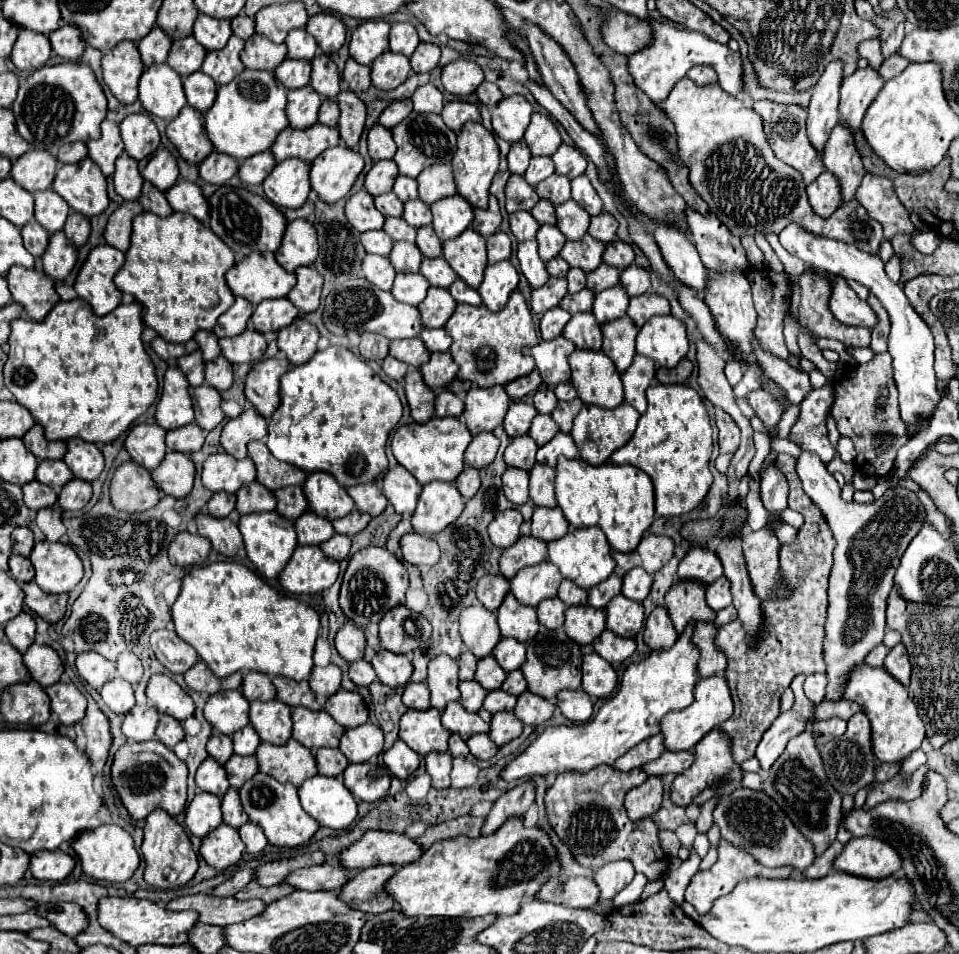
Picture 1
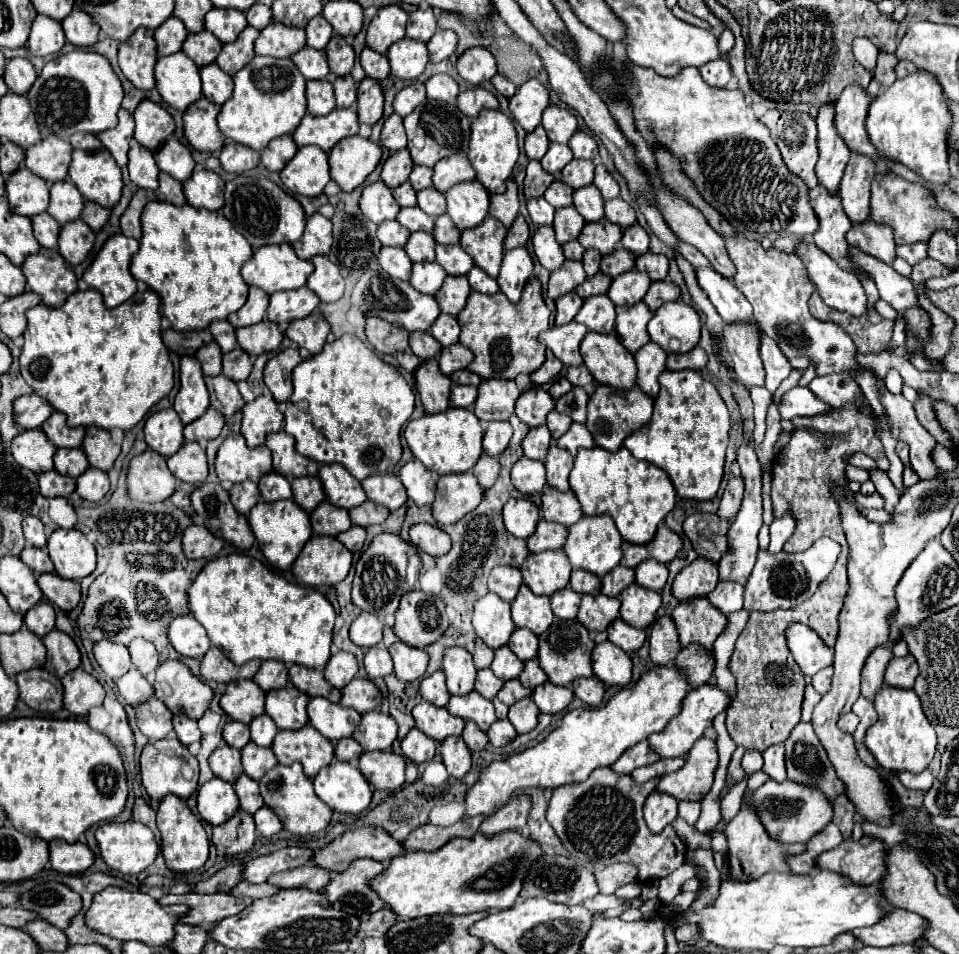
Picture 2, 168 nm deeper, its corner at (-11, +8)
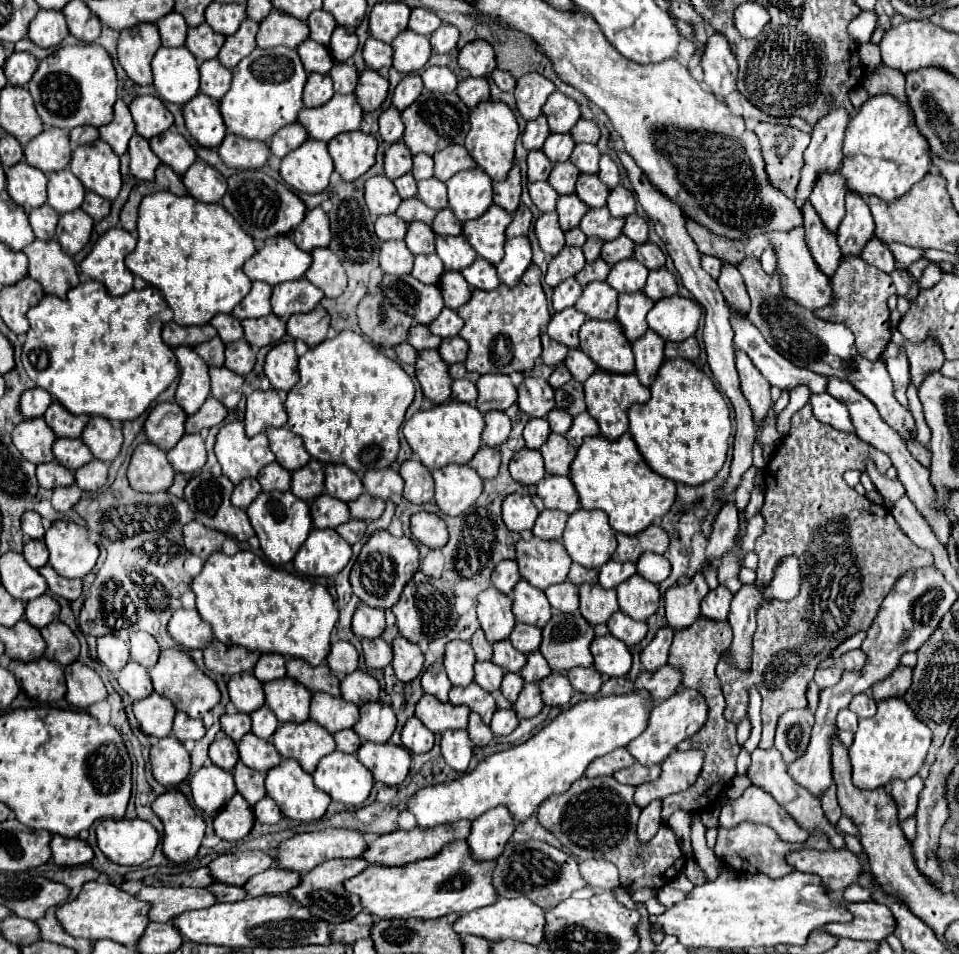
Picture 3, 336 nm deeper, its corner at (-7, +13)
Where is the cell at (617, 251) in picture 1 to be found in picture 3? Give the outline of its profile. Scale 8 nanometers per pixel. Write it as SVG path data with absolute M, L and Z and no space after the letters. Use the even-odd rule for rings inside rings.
M632 213L632 215L626 217L626 225L624 225L622 233L624 233L626 237L630 237L636 245L642 245L642 243L648 241L648 225L646 225L646 221L644 221L640 215L636 215L636 213Z

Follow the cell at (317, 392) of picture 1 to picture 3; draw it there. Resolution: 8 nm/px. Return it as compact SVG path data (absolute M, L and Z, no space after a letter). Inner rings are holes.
M340 331L334 339L306 351L298 361L298 383L290 389L284 403L288 413L286 427L304 437L306 451L320 463L342 463L356 473L390 467L398 455L398 429L404 413L414 399L414 385L406 371L384 353L372 347L362 335L354 331Z

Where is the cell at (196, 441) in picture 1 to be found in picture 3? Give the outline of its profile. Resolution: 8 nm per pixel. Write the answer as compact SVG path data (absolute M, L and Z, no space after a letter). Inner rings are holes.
M208 397L200 407L200 411L196 411L186 419L186 433L200 433L200 429L204 427L210 429L218 425L226 417L226 413L228 411L224 409L224 405L220 405L220 401L216 401L214 397Z

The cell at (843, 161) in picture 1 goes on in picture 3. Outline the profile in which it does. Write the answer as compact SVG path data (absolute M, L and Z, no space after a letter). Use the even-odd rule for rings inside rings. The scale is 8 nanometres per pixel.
M846 193L846 213L838 227L838 245L842 255L858 255L864 243L874 235L874 219L862 195Z

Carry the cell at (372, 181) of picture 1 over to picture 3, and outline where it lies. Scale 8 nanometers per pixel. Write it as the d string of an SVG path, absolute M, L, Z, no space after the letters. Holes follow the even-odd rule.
M402 141L390 145L390 149L384 155L384 175L394 181L400 175L408 173L410 169L412 169L412 153L408 153L408 147Z

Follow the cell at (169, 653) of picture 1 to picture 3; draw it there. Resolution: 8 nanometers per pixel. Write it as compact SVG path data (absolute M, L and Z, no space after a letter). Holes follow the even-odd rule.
M178 609L168 623L168 633L176 643L186 649L204 649L212 641L210 625L202 621L196 609Z

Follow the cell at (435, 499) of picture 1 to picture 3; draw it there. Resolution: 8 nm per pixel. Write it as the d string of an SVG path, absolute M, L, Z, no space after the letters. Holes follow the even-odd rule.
M448 465L432 473L436 483L434 501L440 513L456 517L464 513L482 493L482 479L470 465Z

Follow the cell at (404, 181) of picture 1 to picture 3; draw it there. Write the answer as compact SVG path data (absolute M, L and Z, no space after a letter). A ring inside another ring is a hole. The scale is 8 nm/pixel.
M414 155L414 167L412 167L412 175L416 181L422 181L422 179L430 179L434 173L434 163L432 163L432 157L430 155Z

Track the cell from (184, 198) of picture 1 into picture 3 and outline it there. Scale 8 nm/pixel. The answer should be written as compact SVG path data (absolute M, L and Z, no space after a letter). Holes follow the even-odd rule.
M196 161L184 175L182 181L188 193L202 203L218 203L226 193L226 179L218 169L204 161Z

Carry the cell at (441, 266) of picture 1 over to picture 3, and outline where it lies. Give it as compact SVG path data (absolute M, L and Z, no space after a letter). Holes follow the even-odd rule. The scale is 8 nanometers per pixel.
M462 235L436 237L436 253L444 263L444 269L448 271L462 271L476 259L476 251Z

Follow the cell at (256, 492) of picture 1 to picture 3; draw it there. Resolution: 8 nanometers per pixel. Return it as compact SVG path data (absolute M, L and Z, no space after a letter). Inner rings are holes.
M274 461L258 473L258 483L262 485L262 491L288 491L290 473Z

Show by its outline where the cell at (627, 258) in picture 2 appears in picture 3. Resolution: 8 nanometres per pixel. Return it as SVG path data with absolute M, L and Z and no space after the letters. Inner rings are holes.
M624 235L604 243L604 247L602 247L602 259L608 265L616 265L618 261L630 259L632 253L634 253L634 243L628 237L624 237Z

